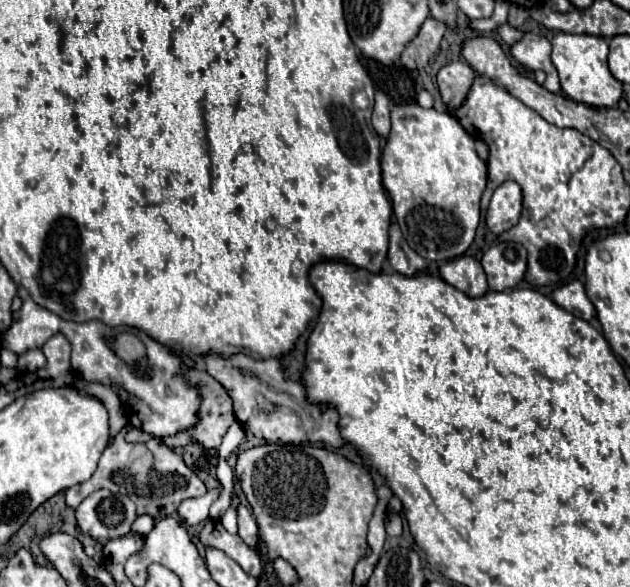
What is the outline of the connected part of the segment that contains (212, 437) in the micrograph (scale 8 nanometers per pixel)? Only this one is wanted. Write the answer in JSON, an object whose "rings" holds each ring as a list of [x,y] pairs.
{"rings":[[[195,367],[183,373],[185,383],[189,383],[189,387],[193,387],[193,383],[201,383],[201,407],[197,411],[197,427],[193,427],[193,431],[179,431],[177,435],[171,437],[161,437],[161,441],[171,447],[187,447],[187,445],[201,445],[203,449],[219,449],[221,441],[227,433],[227,429],[237,421],[233,415],[233,399],[229,399],[229,395],[225,395],[225,387],[221,387],[221,383],[217,383],[207,371],[205,367]]]}

